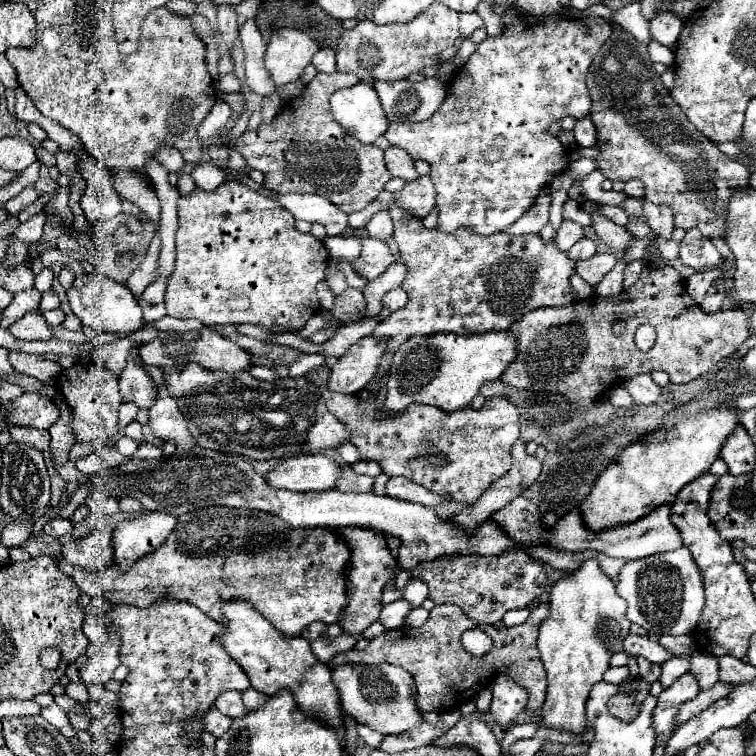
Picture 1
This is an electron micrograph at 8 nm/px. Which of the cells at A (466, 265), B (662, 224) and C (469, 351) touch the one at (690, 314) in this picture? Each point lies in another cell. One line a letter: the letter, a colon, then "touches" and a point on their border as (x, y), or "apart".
A: touches (541, 307)
B: apart
C: touches (515, 351)

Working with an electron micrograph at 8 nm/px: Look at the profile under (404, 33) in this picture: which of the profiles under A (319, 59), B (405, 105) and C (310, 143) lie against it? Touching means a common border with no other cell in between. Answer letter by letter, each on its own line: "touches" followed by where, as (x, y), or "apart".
A: touches (335, 60)
B: touches (392, 81)
C: touches (355, 74)

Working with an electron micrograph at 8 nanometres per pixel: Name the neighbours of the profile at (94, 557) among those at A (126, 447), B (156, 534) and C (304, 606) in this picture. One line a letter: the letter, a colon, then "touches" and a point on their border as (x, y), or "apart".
A: apart
B: touches (112, 546)
C: touches (84, 568)

